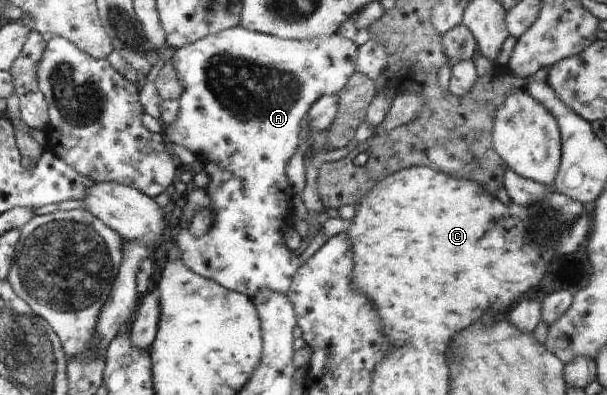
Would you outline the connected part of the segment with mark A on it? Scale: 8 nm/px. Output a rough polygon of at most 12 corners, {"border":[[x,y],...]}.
{"border":[[224,29],[177,49],[163,134],[205,164],[193,272],[289,290],[286,168],[356,71],[338,33]]}

